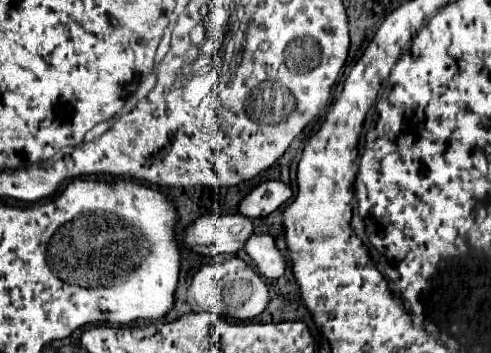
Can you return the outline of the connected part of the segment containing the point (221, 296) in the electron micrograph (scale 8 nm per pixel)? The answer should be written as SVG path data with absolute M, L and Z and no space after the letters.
M234 257L226 263L204 265L192 277L192 285L188 287L188 299L194 303L196 311L210 311L236 321L252 321L270 303L270 293L266 279L262 279L262 275L258 275L246 261Z

